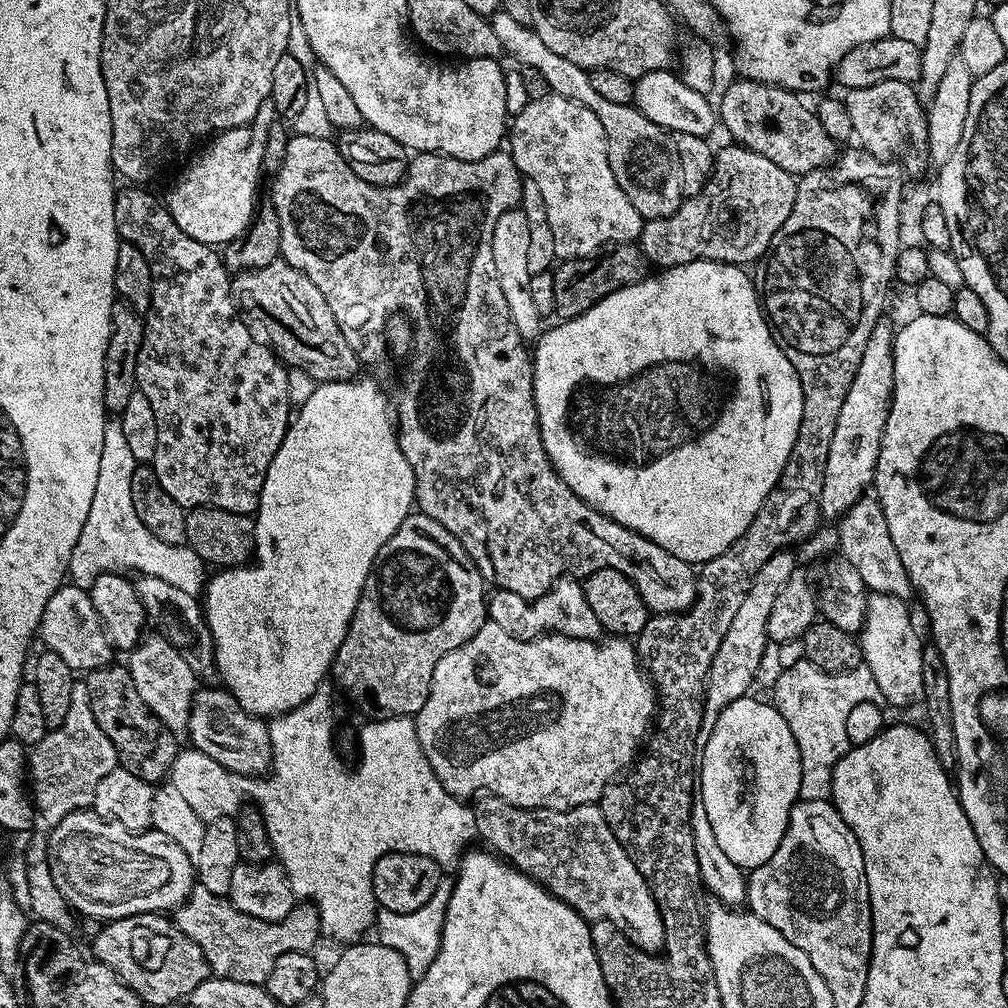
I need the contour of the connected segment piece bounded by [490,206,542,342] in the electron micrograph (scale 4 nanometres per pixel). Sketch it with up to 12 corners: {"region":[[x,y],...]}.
{"region":[[498,214],[490,250],[510,318],[526,342],[542,317],[530,294],[530,222]]}

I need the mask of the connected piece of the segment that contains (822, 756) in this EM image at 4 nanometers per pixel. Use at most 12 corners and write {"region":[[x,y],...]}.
{"region":[[801,658],[771,703],[802,762],[800,800],[832,799],[846,718],[884,704],[866,666],[827,672]]}

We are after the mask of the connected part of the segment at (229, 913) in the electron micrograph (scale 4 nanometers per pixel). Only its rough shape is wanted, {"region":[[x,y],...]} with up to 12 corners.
{"region":[[193,887],[175,909],[213,977],[261,985],[277,958],[311,953],[320,915],[239,912]]}

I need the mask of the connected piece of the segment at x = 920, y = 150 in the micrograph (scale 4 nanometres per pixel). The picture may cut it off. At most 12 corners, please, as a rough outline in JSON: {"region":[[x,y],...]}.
{"region":[[904,80],[849,88],[859,147],[930,168],[928,113]]}

